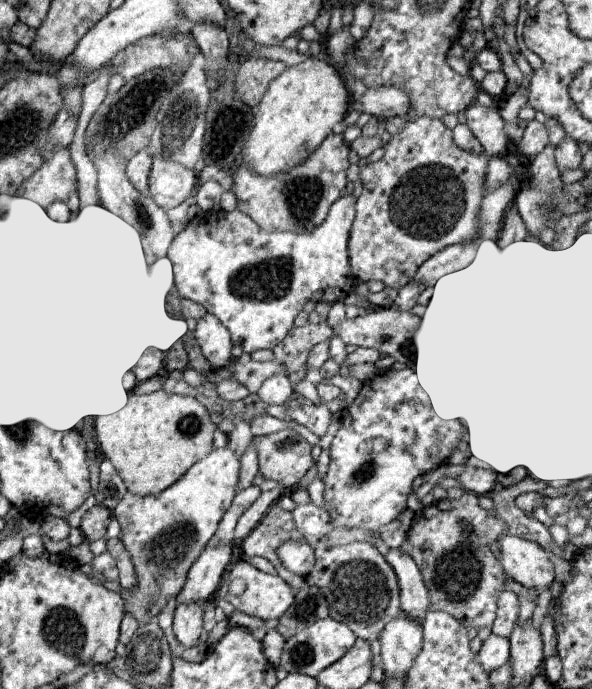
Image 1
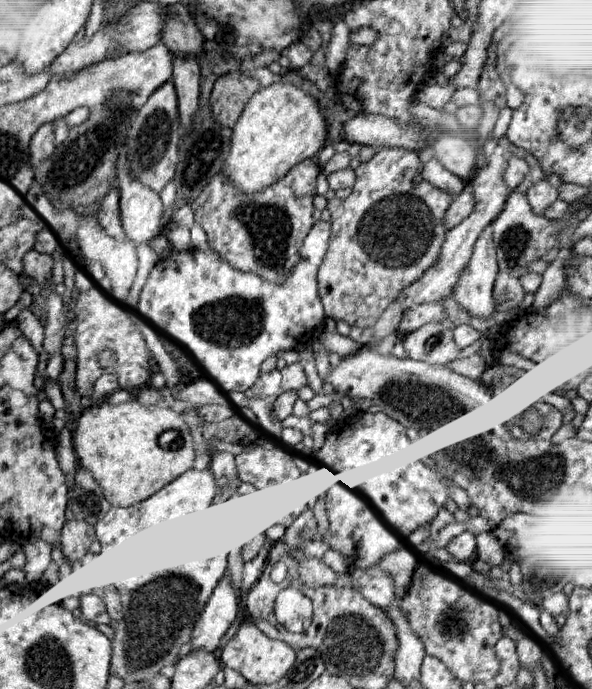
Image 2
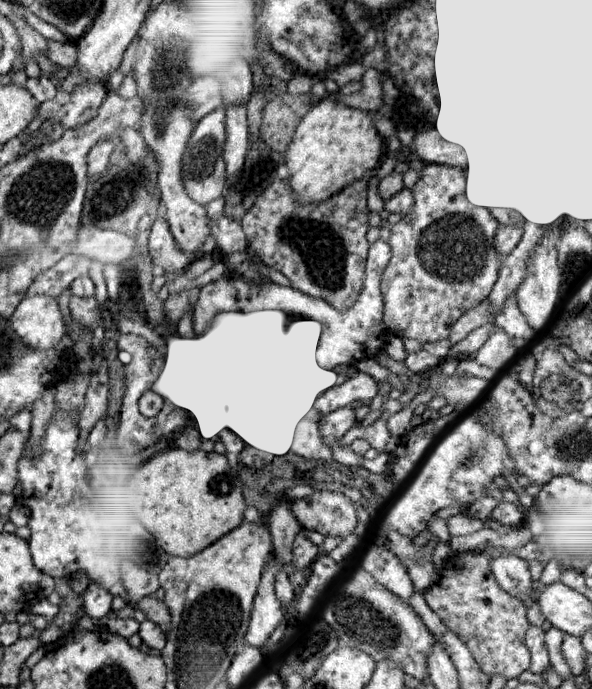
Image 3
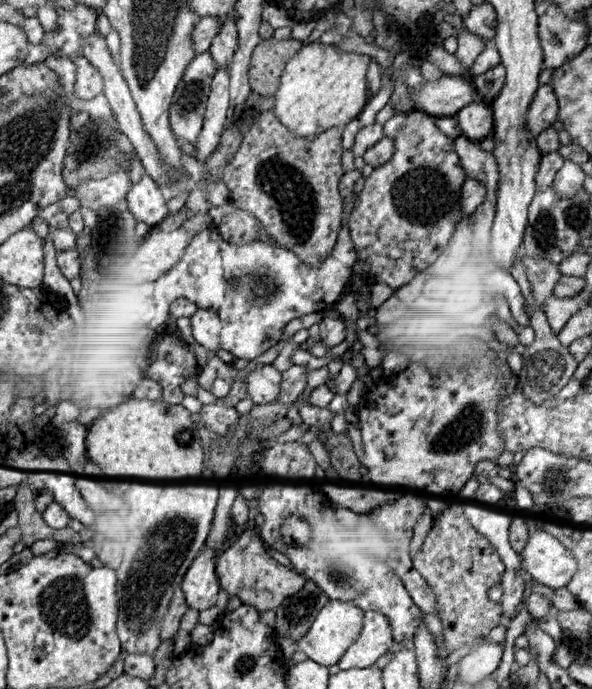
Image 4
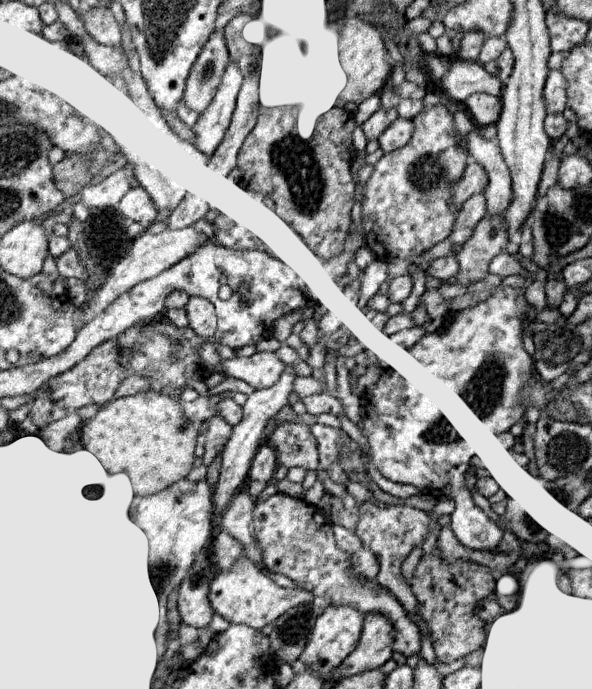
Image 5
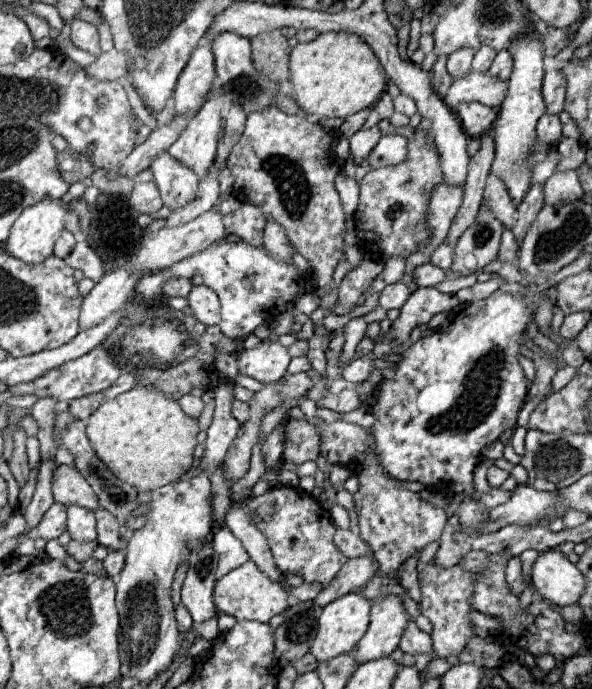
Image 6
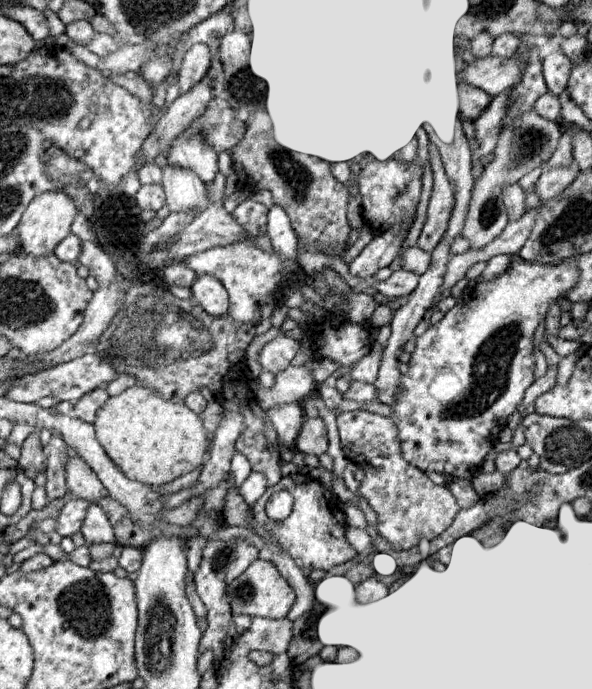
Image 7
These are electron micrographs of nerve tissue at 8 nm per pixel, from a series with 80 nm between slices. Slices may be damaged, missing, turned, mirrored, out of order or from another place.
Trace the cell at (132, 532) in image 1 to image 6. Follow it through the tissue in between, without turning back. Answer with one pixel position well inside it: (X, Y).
(149, 637)

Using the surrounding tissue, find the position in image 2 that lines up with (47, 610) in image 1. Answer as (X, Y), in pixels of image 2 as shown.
(31, 649)

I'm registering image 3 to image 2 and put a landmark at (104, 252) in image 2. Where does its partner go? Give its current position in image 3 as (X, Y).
(155, 273)

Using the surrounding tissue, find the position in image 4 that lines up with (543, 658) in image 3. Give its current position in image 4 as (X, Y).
(515, 611)

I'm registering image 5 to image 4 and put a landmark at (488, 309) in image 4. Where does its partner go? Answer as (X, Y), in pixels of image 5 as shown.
(498, 290)

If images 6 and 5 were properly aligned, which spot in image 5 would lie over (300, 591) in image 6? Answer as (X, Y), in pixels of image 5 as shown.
(296, 596)

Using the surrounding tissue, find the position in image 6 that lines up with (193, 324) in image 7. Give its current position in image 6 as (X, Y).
(186, 328)

